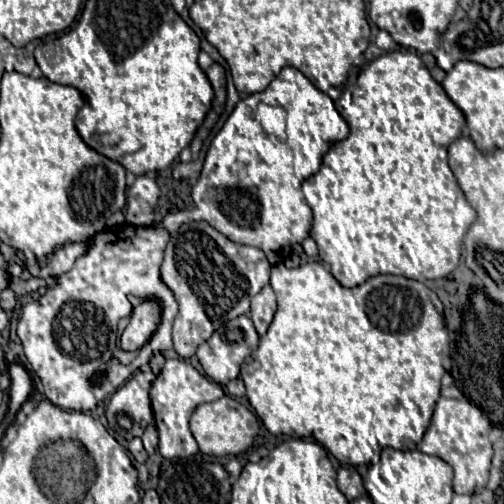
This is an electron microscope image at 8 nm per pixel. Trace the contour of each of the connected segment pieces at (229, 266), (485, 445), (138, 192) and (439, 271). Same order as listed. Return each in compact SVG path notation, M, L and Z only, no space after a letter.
M186 222L170 236L164 262L162 262L162 280L174 292L176 302L180 306L178 316L174 320L174 332L172 332L174 350L178 352L180 358L192 358L196 354L196 348L204 340L208 340L216 328L220 328L228 320L234 320L250 312L250 298L256 292L260 292L264 284L270 282L270 264L262 250L236 244L226 236L222 236L220 232L216 232L206 222Z
M440 398L432 416L432 424L426 430L420 450L424 454L432 454L442 458L454 468L454 492L458 494L480 494L486 488L488 472L492 464L492 442L488 440L490 420L482 414L482 410L468 400Z
M138 176L128 188L126 222L132 226L150 226L154 222L154 206L158 204L160 186L152 176Z
M394 50L394 52L386 52L380 58L372 60L366 68L360 70L356 81L347 86L341 97L336 101L336 108L347 122L350 134L346 140L336 142L330 146L328 154L324 156L324 162L320 167L320 172L310 176L304 184L302 184L302 194L304 201L314 212L314 224L312 224L312 232L310 236L316 240L318 244L318 258L326 264L330 264L332 268L332 276L346 288L354 288L364 284L370 276L378 276L378 274L400 274L412 280L436 280L436 278L444 278L448 276L460 262L460 254L462 254L462 240L464 234L468 232L468 228L474 224L476 220L476 210L468 204L468 200L464 198L462 190L456 184L456 178L448 166L448 146L460 138L464 134L464 126L466 126L466 118L464 112L448 98L448 94L444 92L444 88L430 76L428 68L424 66L424 62L420 60L418 54L410 52L410 50Z

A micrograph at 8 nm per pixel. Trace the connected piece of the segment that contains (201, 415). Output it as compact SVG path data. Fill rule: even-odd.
M222 396L214 402L200 404L190 418L190 430L192 430L200 450L210 456L226 456L226 454L246 452L254 442L258 428L260 428L260 424L258 424L256 414L252 414L246 406L236 402L232 396Z

